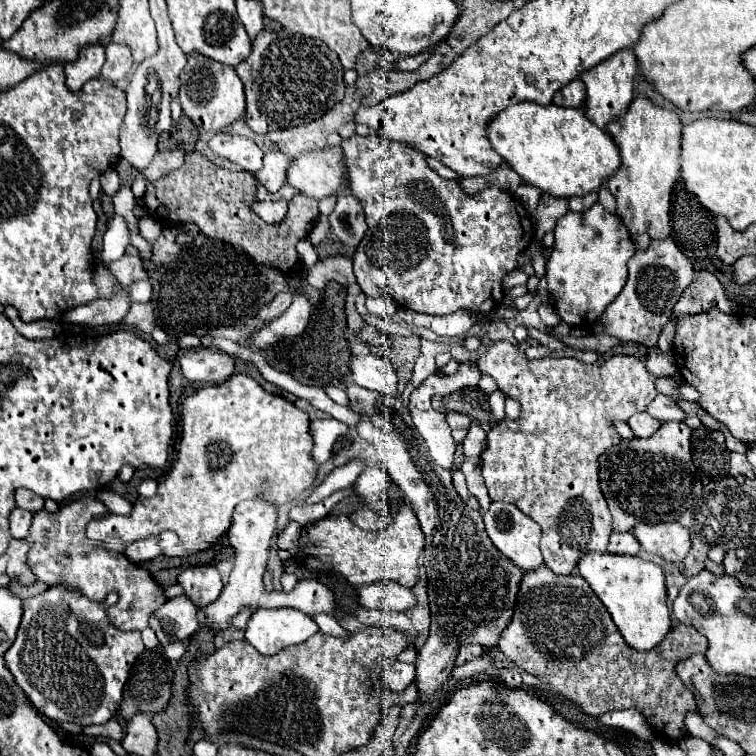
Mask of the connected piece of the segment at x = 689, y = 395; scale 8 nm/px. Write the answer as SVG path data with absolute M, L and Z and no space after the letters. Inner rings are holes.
M675 375L675 377L677 377L677 381L679 381L679 393L681 393L681 399L685 399L685 401L695 401L695 399L699 399L699 393L697 393L691 385L687 385L683 377L679 377L679 375Z

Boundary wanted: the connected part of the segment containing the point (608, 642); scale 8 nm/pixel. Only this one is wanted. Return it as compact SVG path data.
M545 565L523 573L523 579L519 585L519 595L515 599L513 617L511 617L509 625L501 631L497 649L519 669L549 683L553 691L561 693L563 697L567 697L569 701L579 705L587 715L599 717L599 715L603 715L607 711L615 711L615 709L629 709L629 707L639 709L645 715L647 723L651 725L655 737L659 737L663 741L677 743L683 737L687 737L689 731L685 725L685 715L691 711L695 711L695 713L699 711L693 691L679 679L679 675L675 673L675 665L679 661L691 657L693 653L705 653L707 639L703 639L703 635L699 631L695 631L695 627L685 625L685 623L675 623L675 627L671 629L671 635L667 635L667 639L663 643L659 643L659 647L655 647L647 653L635 651L633 647L629 647L623 641L607 607L603 607L603 603L591 591L587 581L577 573L567 575L567 577L557 575Z

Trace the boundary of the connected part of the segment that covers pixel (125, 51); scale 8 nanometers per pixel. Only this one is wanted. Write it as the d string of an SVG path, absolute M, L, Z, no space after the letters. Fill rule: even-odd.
M111 37L103 39L105 45L105 65L101 71L101 77L107 81L119 81L123 77L129 75L129 71L133 69L133 57L131 57L131 49L123 43L115 43Z

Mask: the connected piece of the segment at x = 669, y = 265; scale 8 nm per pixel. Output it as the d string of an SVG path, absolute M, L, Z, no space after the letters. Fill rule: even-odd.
M653 239L647 251L637 251L629 263L629 279L615 299L611 307L607 307L605 315L595 325L595 333L609 333L619 337L621 341L635 341L647 347L645 367L655 377L671 377L677 373L675 359L669 359L669 353L663 353L657 347L657 339L661 335L663 325L673 313L675 303L681 293L693 283L693 263L679 251L677 243L669 239Z

